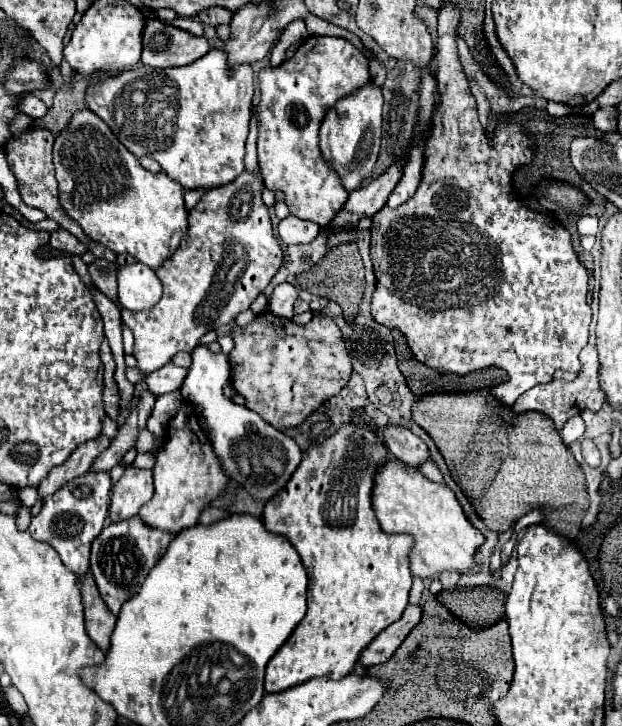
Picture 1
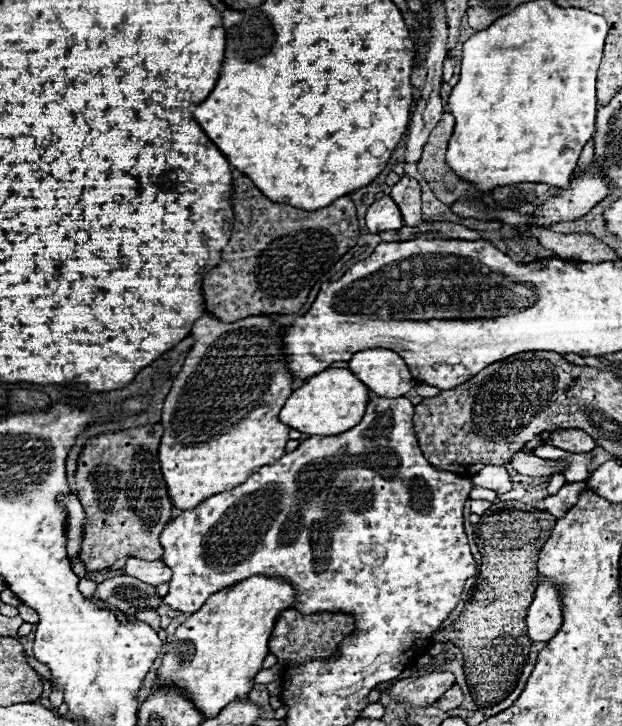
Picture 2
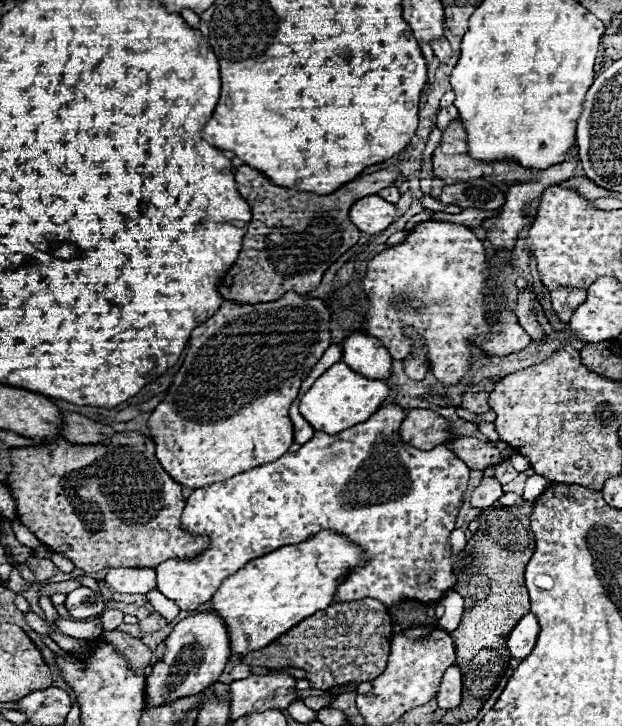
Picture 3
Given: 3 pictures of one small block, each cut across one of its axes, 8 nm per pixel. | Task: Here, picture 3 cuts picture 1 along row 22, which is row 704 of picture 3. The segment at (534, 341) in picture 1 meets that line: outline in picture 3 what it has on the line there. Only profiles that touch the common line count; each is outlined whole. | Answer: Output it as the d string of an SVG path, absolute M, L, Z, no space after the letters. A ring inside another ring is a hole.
M450 666L446 672L444 672L444 678L442 678L442 686L440 686L440 692L436 696L438 700L438 706L440 708L454 708L460 704L460 694L462 694L462 674L456 666Z

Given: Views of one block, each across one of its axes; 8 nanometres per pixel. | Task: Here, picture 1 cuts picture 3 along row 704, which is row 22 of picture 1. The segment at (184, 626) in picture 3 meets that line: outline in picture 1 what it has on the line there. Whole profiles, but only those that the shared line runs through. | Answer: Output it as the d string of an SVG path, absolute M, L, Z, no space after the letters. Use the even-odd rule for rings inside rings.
M160 20L146 22L142 42L142 64L150 68L186 66L210 50L204 36L194 36Z

